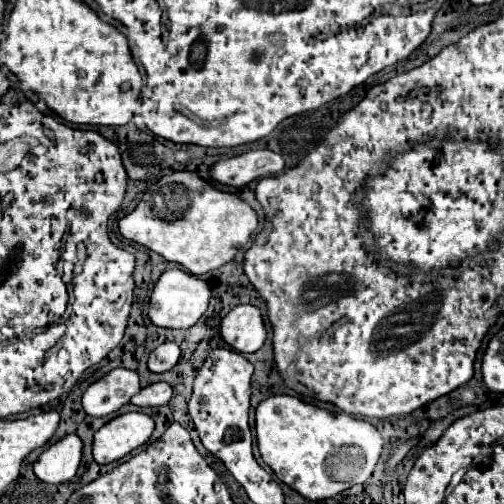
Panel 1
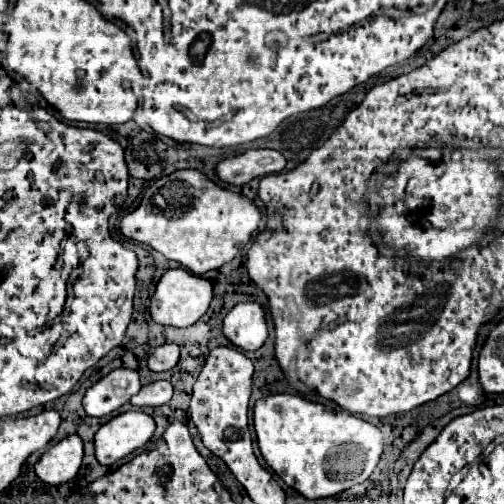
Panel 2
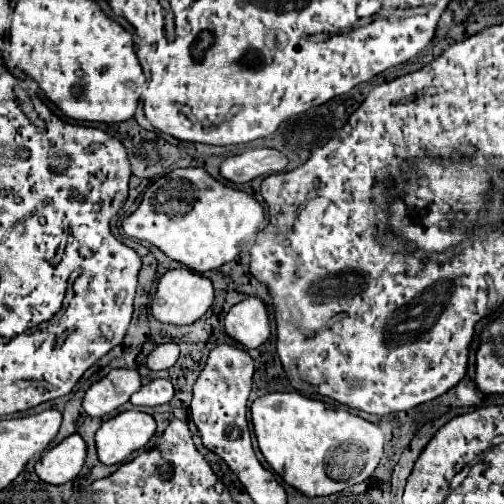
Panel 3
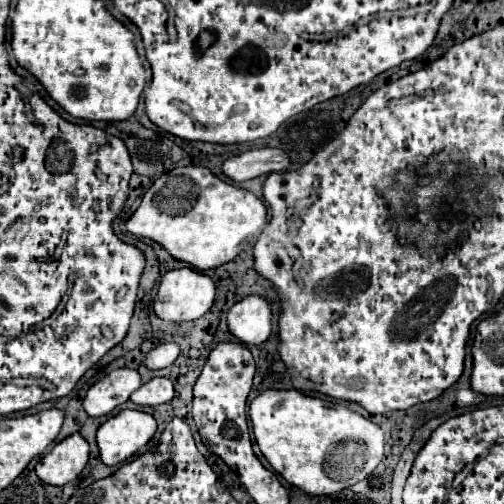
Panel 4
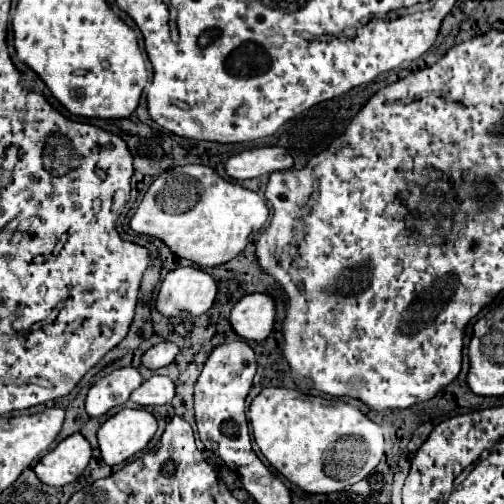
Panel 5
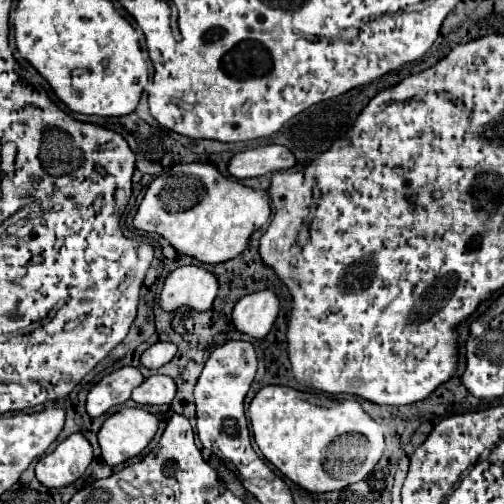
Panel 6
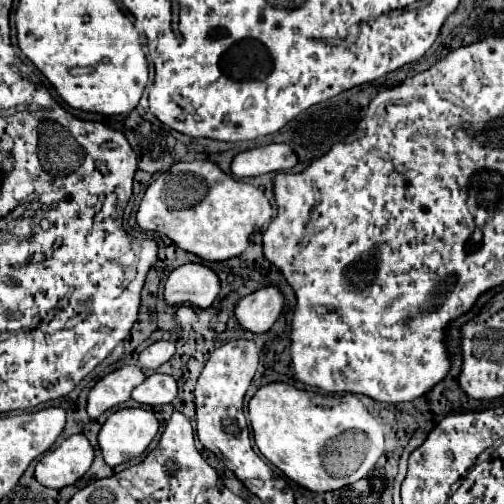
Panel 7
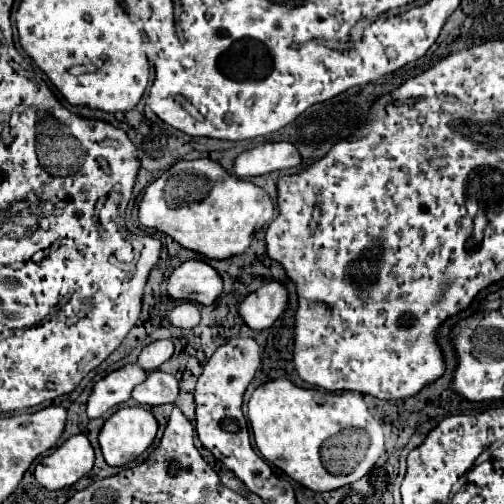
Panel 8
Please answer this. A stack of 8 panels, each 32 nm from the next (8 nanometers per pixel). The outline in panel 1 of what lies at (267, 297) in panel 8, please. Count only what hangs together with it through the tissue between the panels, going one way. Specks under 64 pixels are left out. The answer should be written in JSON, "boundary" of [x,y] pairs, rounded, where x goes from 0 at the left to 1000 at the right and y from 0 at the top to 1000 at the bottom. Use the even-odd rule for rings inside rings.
{"boundary":[[[476,603],[460,611],[437,643],[437,671],[476,702],[516,694],[528,675],[528,651],[516,615],[500,603]]]}

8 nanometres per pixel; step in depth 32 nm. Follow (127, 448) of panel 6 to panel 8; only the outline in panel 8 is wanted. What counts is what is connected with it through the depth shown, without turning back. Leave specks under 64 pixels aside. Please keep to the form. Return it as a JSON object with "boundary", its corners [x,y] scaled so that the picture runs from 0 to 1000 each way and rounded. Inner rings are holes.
{"boundary":[[[238,810],[202,845],[194,877],[218,925],[246,925],[274,909],[310,869],[313,837],[298,813]]]}

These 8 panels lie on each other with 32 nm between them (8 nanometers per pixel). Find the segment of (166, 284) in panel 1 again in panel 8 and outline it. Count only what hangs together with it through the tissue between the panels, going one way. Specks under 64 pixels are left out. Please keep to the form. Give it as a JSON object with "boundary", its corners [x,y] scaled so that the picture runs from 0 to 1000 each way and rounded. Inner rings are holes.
{"boundary":[[[373,516],[353,528],[329,567],[329,587],[337,595],[385,599],[397,607],[417,607],[440,579],[440,552],[405,516]]]}

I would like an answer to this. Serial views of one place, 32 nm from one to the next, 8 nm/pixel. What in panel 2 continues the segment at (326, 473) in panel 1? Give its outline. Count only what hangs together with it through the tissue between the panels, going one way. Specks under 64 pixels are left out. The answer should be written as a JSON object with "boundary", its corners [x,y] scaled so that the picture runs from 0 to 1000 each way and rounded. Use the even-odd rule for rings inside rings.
{"boundary":[[[540,782],[504,806],[504,853],[524,917],[603,988],[651,988],[730,952],[758,905],[754,853],[687,817],[651,813],[591,782]]]}

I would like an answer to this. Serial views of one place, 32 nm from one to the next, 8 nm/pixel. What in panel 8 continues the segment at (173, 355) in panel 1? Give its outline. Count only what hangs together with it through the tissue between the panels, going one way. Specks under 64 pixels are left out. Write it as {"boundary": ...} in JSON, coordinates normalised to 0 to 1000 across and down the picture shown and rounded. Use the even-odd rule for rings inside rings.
{"boundary":[[[310,675],[302,683],[294,683],[278,706],[274,706],[274,726],[290,738],[306,738],[313,734],[329,714],[337,714],[345,702],[345,683],[341,675]]]}

